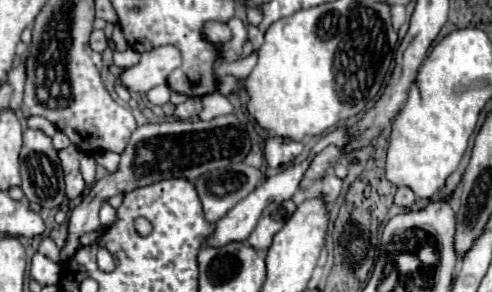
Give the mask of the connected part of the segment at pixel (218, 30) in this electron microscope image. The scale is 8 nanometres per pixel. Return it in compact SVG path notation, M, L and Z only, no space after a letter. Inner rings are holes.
M218 22L206 23L204 26L204 35L212 43L226 43L232 37L232 33L227 29L227 24Z

